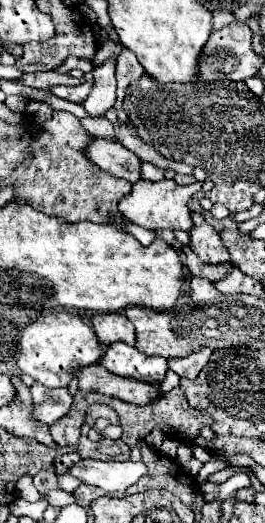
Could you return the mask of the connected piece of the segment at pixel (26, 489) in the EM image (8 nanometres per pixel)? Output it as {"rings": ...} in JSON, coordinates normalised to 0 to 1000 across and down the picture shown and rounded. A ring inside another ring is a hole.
{"rings":[[[87,910],[79,922],[64,922],[64,945],[79,952],[94,952],[102,960],[140,960],[155,952],[147,941],[132,937],[132,929],[125,929],[125,914],[117,910]]]}

